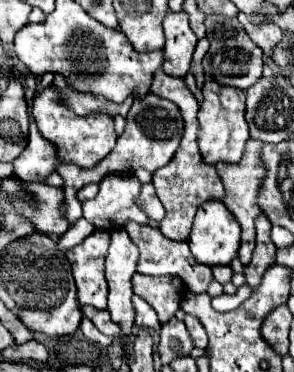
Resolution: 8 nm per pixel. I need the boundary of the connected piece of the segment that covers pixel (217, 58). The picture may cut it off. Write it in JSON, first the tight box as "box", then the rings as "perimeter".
{"box":[203,19,263,91],"perimeter":[[[207,19],[205,25],[207,25],[207,39],[211,43],[209,51],[203,57],[203,69],[205,69],[207,81],[217,81],[221,85],[247,91],[261,77],[263,51],[249,39],[245,29],[235,19],[233,21]]]}

